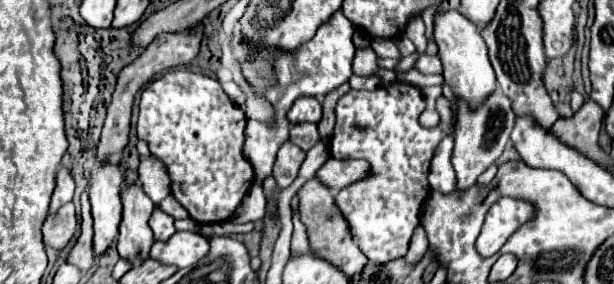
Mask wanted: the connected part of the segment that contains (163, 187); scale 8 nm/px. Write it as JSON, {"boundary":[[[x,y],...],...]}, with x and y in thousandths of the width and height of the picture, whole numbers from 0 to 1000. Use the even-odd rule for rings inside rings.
{"boundary":[[[256,553],[230,560],[226,574],[226,644],[236,665],[239,694],[256,722],[279,680],[279,637],[272,616],[269,581]]]}

